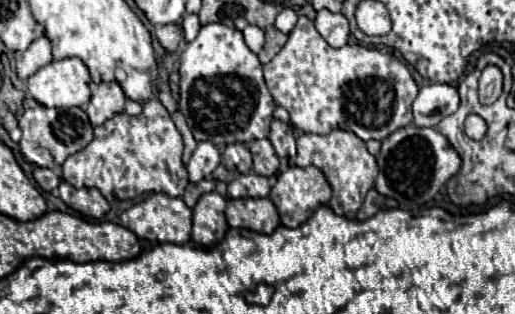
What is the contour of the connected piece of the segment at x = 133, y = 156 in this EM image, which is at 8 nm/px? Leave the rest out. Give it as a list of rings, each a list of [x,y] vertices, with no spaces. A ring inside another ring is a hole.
[[[152,98],[143,103],[143,110],[138,116],[118,114],[106,120],[102,126],[94,128],[94,140],[82,150],[66,160],[62,166],[62,178],[74,188],[98,188],[106,200],[128,200],[144,192],[162,192],[170,198],[182,196],[188,184],[188,172],[182,164],[182,136],[174,126],[168,110]]]

